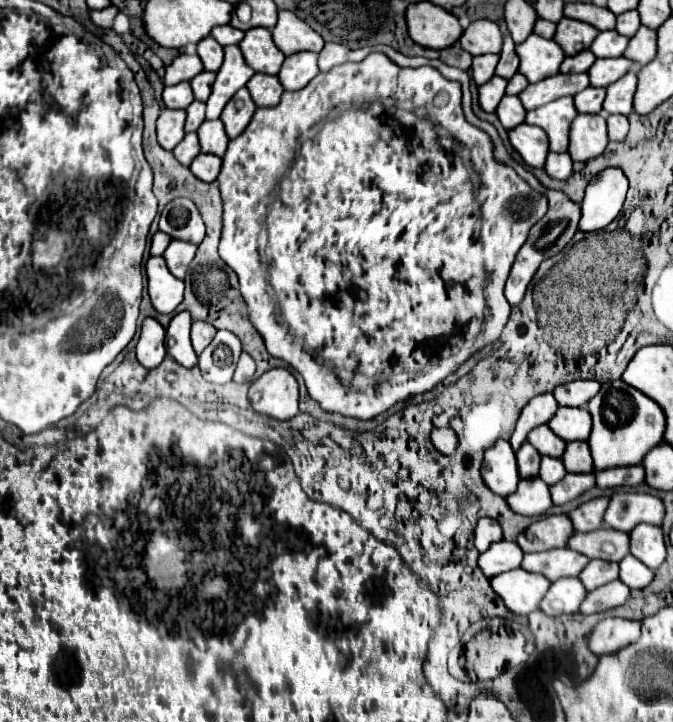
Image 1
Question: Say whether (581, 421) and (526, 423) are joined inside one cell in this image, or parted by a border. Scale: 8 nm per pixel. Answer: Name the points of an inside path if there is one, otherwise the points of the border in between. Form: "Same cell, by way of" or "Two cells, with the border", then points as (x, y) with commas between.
Two cells, with the border (548, 424), (549, 420), (552, 419), (554, 415), (556, 415), (558, 409), (561, 406)

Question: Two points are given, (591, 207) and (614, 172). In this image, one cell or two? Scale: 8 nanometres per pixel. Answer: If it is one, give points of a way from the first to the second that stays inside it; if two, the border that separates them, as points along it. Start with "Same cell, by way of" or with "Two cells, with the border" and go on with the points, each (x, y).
Same cell, by way of (607, 190)

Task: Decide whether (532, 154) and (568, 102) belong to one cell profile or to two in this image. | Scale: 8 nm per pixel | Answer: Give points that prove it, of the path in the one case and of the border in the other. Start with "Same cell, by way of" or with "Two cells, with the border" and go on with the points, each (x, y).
Two cells, with the border (525, 122), (529, 123), (530, 125), (541, 127), (546, 132), (546, 135), (549, 139), (549, 146), (551, 152)

